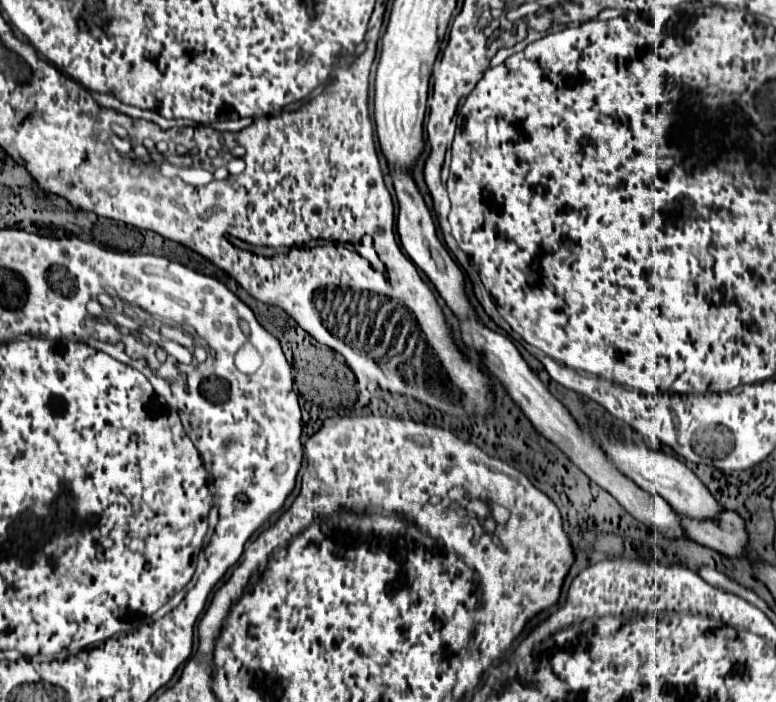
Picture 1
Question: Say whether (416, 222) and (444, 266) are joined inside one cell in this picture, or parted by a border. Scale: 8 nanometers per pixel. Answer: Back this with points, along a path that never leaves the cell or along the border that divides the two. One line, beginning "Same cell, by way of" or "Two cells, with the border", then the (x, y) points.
Same cell, by way of (419, 212), (425, 216)

